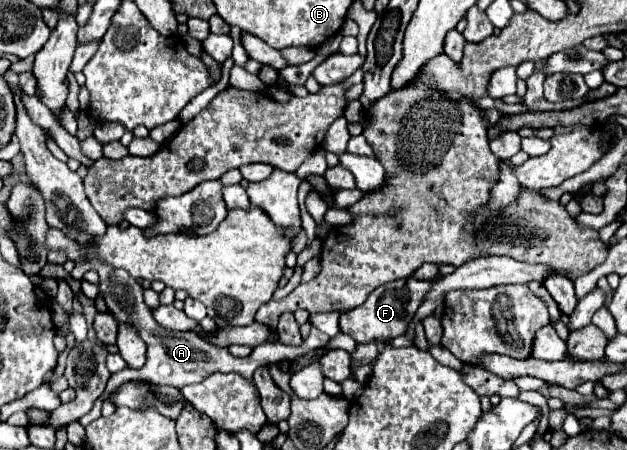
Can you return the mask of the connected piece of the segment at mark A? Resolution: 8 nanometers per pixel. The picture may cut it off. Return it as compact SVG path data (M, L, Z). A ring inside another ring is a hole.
M90 254L88 258L76 262L76 266L72 270L72 276L76 280L80 280L82 274L88 272L88 270L98 272L98 276L100 276L100 282L98 282L100 296L104 298L104 302L110 308L110 314L116 318L116 322L132 326L138 332L138 336L146 342L146 348L148 348L148 354L146 354L148 360L146 360L144 368L142 370L122 370L122 372L112 374L110 380L108 380L108 386L106 386L108 392L114 392L114 388L118 388L118 384L122 384L122 380L134 380L134 378L154 382L154 384L170 384L170 386L176 386L176 388L184 388L188 384L202 382L206 376L210 376L214 372L238 372L248 380L253 380L254 370L258 366L266 366L266 364L272 364L272 362L278 364L282 360L294 360L294 358L298 358L298 356L302 356L308 351L326 348L330 340L328 335L312 327L309 336L300 346L286 346L282 342L276 342L276 344L266 342L266 344L256 346L254 352L248 358L234 358L226 348L218 348L218 346L202 340L200 336L194 336L194 332L166 332L166 328L162 328L152 318L150 308L142 300L142 286L130 274L118 276L112 264L106 264L106 260Z

